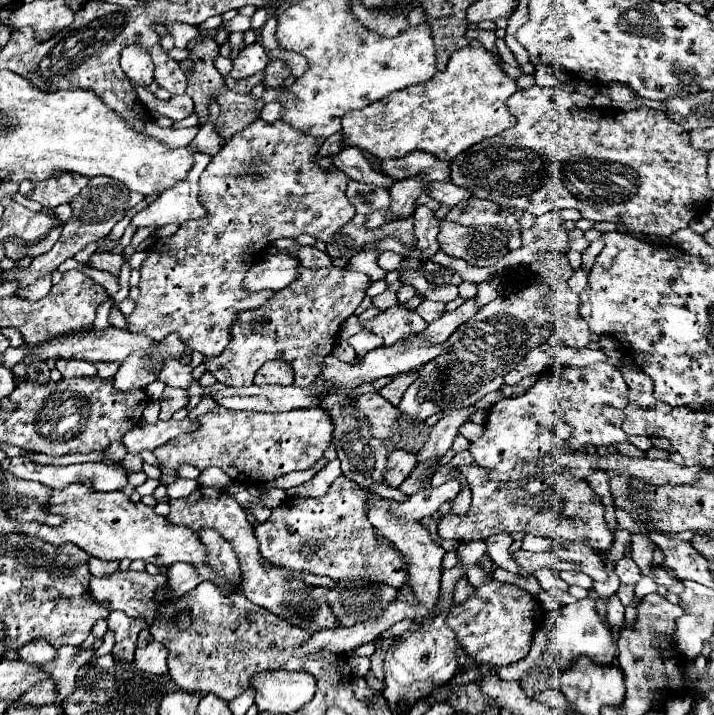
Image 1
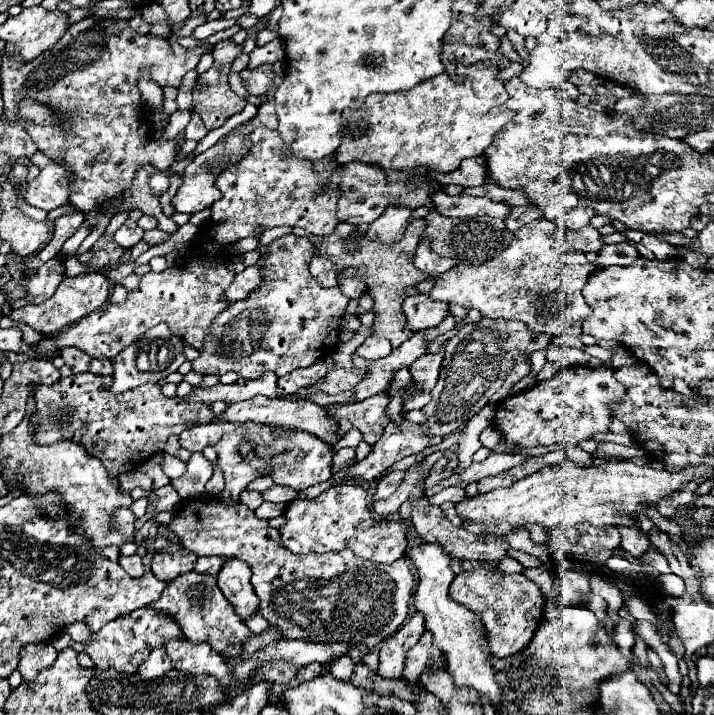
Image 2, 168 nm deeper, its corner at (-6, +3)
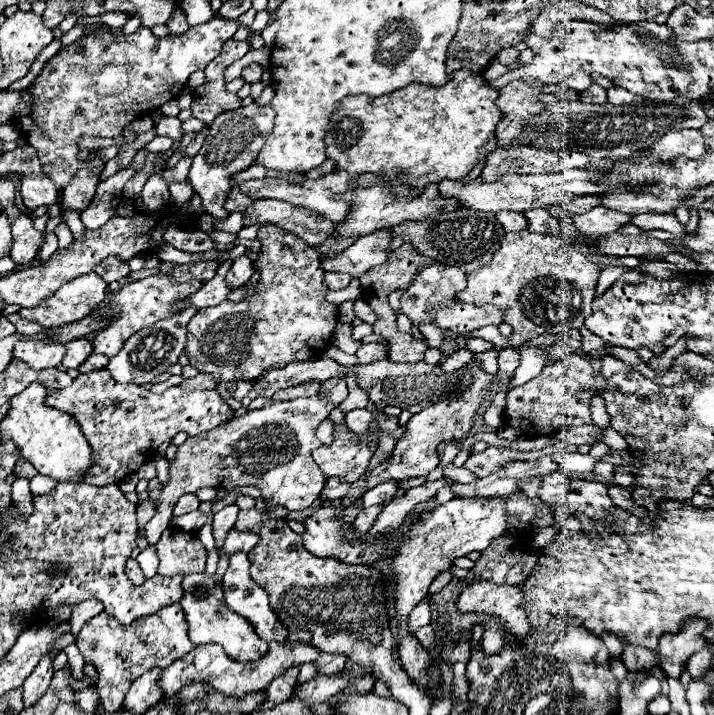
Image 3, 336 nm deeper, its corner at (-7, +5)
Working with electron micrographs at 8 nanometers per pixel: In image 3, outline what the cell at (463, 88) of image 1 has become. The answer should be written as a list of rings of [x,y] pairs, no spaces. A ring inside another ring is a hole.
[[[468,69],[454,71],[448,83],[442,87],[412,83],[382,97],[350,95],[344,99],[344,103],[340,103],[340,111],[336,111],[328,123],[326,155],[336,161],[336,169],[344,169],[350,175],[360,175],[366,171],[394,175],[396,171],[404,169],[408,173],[408,185],[420,193],[428,183],[438,183],[440,179],[460,179],[478,165],[480,153],[494,135],[502,117],[500,109],[496,107],[496,99],[498,91],[488,85],[484,75],[474,75]]]

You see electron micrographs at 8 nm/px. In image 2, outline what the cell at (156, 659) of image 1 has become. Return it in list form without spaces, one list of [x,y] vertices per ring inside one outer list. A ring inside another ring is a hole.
[[[157,647],[157,649],[153,649],[151,655],[143,661],[143,665],[139,667],[137,673],[139,673],[141,679],[147,679],[147,681],[149,681],[149,679],[163,677],[165,673],[171,671],[171,667],[173,667],[173,663],[171,663],[165,647]]]

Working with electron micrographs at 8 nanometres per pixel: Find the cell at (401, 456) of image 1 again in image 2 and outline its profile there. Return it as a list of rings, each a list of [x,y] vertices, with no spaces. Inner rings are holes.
[[[389,471],[387,475],[383,475],[383,479],[377,483],[377,489],[373,493],[373,501],[377,499],[385,499],[389,497],[391,493],[395,493],[395,489],[399,487],[399,483],[403,481],[405,477],[405,471]]]

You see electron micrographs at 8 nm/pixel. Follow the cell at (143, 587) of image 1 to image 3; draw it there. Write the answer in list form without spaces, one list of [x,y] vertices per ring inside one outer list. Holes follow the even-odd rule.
[[[206,573],[188,575],[182,581],[182,591],[184,593],[180,603],[186,621],[190,625],[190,639],[194,645],[216,641],[224,647],[224,651],[228,651],[228,655],[232,655],[232,659],[240,661],[256,661],[260,659],[260,655],[264,655],[264,651],[268,651],[268,643],[256,635],[254,627],[242,615],[236,615],[226,607],[222,585],[216,575],[206,575]]]

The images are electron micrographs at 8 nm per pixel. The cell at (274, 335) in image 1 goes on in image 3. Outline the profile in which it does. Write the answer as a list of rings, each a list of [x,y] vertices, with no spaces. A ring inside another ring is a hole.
[[[262,225],[260,231],[258,231],[258,241],[262,243],[260,247],[260,257],[254,261],[254,269],[260,273],[260,281],[254,289],[254,293],[242,301],[224,301],[216,307],[206,307],[206,309],[200,309],[188,323],[188,341],[186,341],[186,355],[190,359],[190,365],[196,367],[198,371],[204,371],[204,373],[214,373],[218,377],[218,383],[232,383],[236,379],[246,379],[246,381],[252,381],[256,379],[258,375],[262,375],[266,369],[272,369],[272,367],[284,367],[292,361],[304,361],[304,359],[316,359],[320,357],[328,347],[330,347],[330,341],[332,341],[332,333],[334,333],[334,327],[338,323],[338,307],[330,301],[326,301],[326,293],[328,293],[328,287],[323,283],[324,270],[321,266],[321,257],[319,252],[308,245],[306,241],[303,241],[298,235],[290,233],[290,231],[284,231],[280,229],[278,225]]]

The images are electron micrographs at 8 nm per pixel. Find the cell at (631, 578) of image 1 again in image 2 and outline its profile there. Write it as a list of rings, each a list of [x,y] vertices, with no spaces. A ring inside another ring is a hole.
[[[633,523],[633,525],[629,525],[629,527],[619,525],[617,529],[619,529],[619,533],[621,533],[621,547],[623,547],[627,553],[631,553],[635,559],[639,559],[639,557],[649,549],[649,539],[647,539],[647,535],[639,529],[637,523]]]

